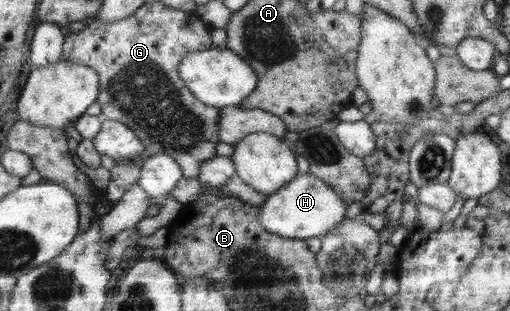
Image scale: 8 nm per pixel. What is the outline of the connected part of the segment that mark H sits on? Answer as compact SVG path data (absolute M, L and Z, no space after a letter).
M298 173L288 185L267 195L266 201L260 207L260 223L268 233L284 238L322 238L332 228L342 224L342 220L346 220L347 209L342 197L320 178L309 173Z

